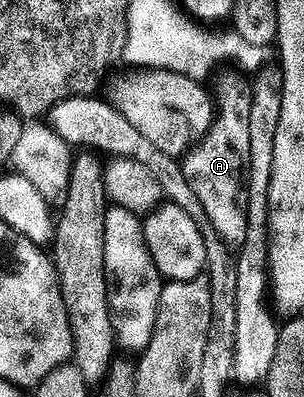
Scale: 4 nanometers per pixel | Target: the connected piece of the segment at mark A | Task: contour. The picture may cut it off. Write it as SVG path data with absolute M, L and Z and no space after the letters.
M230 85L216 97L217 111L210 129L181 160L184 175L191 183L205 214L212 221L216 234L229 247L244 243L246 218L246 164L248 163L248 107L250 89Z

